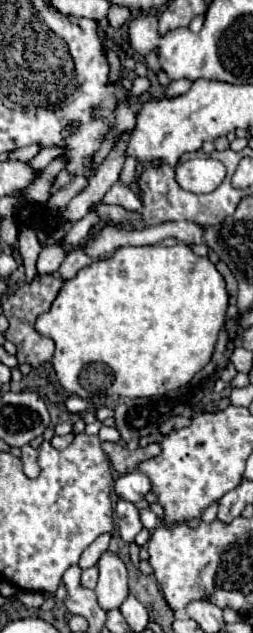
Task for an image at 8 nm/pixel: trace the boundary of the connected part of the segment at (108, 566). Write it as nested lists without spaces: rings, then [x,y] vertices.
[[[105,551],[97,563],[99,567],[99,579],[97,579],[97,587],[95,587],[95,593],[97,593],[97,599],[99,599],[99,605],[105,609],[105,611],[111,611],[111,609],[119,609],[123,599],[127,599],[129,591],[127,591],[127,567],[123,565],[123,561]]]

